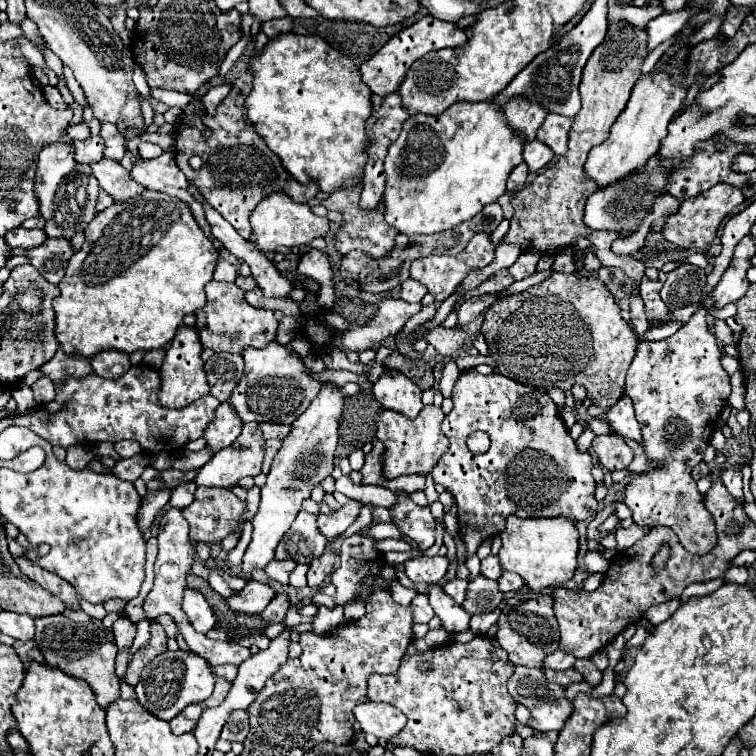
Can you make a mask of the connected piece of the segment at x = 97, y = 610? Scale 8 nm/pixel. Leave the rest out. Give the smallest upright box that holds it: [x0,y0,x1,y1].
[77,594,107,620]

